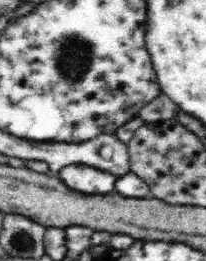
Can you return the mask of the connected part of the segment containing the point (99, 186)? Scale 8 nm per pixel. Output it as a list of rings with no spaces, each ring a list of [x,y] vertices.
[[[71,162],[59,168],[58,177],[67,187],[83,193],[108,194],[115,191],[116,175],[81,162]]]

